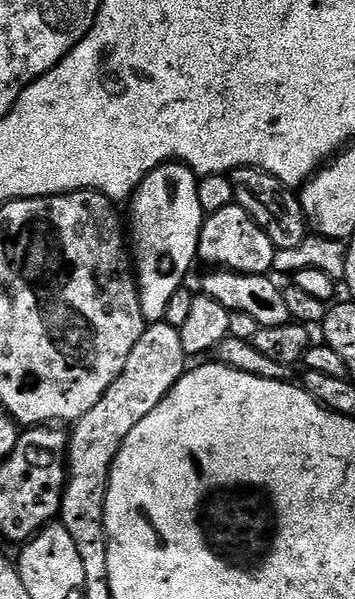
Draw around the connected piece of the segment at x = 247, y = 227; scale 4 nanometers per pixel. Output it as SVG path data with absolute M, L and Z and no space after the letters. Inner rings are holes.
M235 204L222 208L222 212L207 215L200 229L198 258L208 268L235 270L238 274L268 274L274 264L276 245L247 212Z

